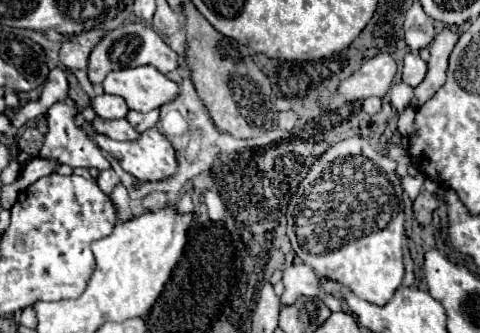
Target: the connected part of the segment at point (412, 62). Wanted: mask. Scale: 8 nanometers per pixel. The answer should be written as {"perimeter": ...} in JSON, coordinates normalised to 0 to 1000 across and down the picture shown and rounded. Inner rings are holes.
{"perimeter":[[[850,159],[838,195],[838,243],[850,249],[854,261],[867,261],[879,249],[883,231],[888,231],[888,189],[875,177],[871,159]]]}

